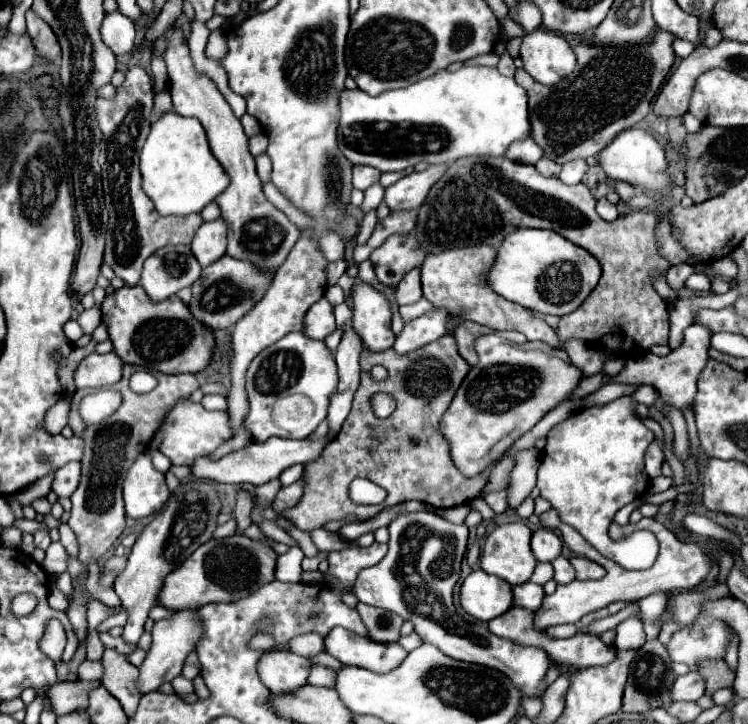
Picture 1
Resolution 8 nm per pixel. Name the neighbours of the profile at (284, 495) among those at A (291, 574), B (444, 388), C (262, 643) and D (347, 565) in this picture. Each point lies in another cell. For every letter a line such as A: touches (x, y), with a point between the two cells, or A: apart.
A: apart
B: touches (300, 497)
C: apart
D: apart

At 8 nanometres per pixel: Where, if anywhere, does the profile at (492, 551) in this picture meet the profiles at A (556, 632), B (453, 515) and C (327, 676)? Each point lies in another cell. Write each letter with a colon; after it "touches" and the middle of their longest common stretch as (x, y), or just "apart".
A: apart
B: apart
C: apart

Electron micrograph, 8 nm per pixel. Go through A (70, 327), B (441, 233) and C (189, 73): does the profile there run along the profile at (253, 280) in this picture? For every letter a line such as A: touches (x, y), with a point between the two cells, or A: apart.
A: apart
B: apart
C: touches (250, 262)

